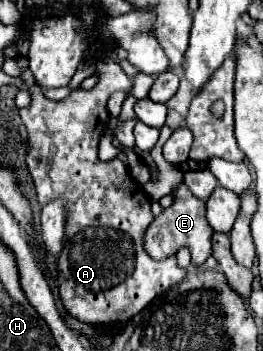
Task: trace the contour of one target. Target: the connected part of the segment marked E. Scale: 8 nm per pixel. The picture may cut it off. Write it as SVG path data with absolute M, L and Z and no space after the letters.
M182 183L174 191L172 205L168 209L164 209L158 217L154 217L154 221L148 225L148 229L144 233L144 249L152 259L162 261L162 259L176 255L178 249L188 247L192 253L192 265L200 267L212 255L212 233L214 233L214 229L210 227L210 223L206 219L206 203L200 201Z

